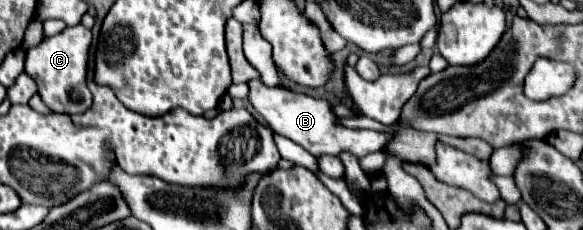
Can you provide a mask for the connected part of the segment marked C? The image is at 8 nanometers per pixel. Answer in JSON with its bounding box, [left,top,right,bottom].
[25,23,91,115]

